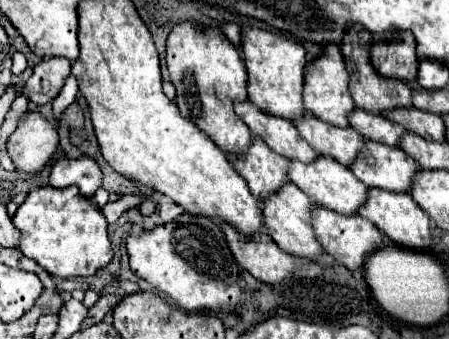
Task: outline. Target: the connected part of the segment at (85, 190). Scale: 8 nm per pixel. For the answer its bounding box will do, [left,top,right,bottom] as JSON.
[50,156,102,198]

